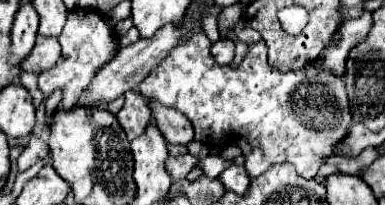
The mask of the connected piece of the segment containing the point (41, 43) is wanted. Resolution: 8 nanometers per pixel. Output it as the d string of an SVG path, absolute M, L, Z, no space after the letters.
M38 36L32 52L22 60L20 68L24 72L40 74L46 68L52 68L58 62L58 58L60 58L60 42L56 38L48 40L44 36Z

